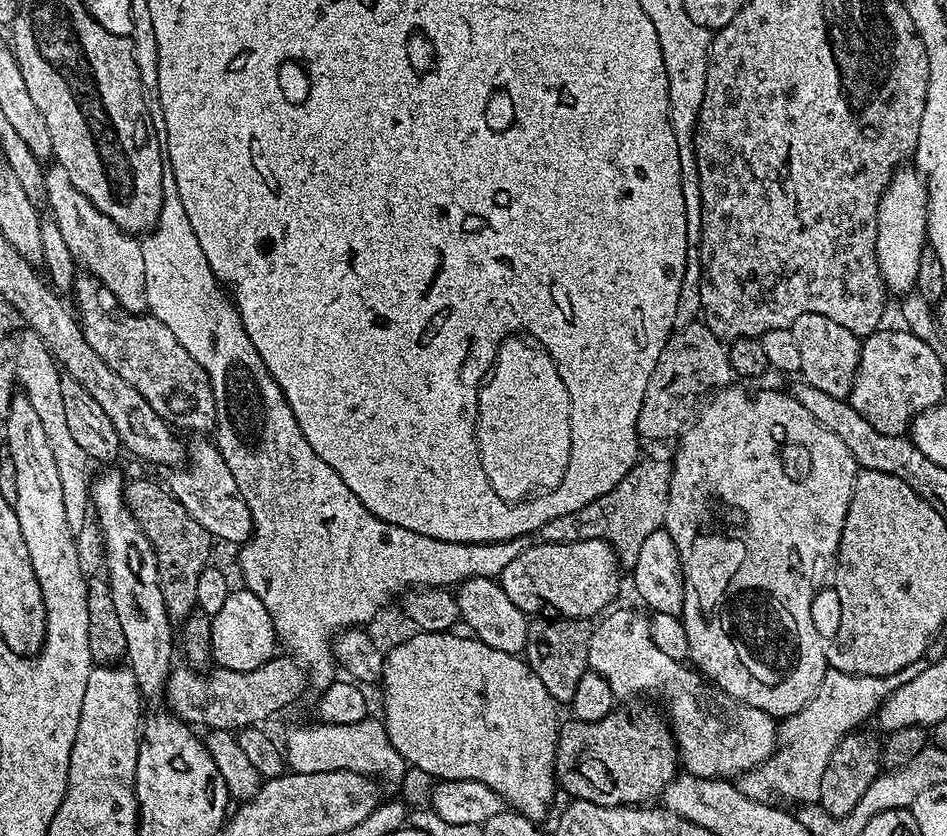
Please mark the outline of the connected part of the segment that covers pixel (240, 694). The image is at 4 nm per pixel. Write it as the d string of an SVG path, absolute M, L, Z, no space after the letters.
M277 654L272 659L267 660L258 670L226 670L219 666L213 667L207 672L195 672L193 668L187 666L173 667L168 673L168 685L164 687L163 699L168 699L167 707L171 715L184 721L189 726L205 724L205 729L227 728L229 730L239 730L263 725L263 720L271 718L275 712L283 710L287 704L292 704L304 692L304 687L309 687L310 681L308 673L302 667L299 660L288 654Z

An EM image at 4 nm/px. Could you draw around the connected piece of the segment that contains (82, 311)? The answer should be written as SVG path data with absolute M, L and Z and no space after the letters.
M91 274L77 275L76 281L72 283L71 295L76 296L74 308L90 350L94 350L94 354L98 354L98 358L102 358L102 362L106 362L106 366L110 366L110 370L114 370L118 378L122 378L122 382L130 382L130 386L134 386L134 390L138 390L138 394L142 394L142 398L146 398L146 402L154 406L156 413L177 429L186 428L190 432L196 432L192 434L208 434L215 429L216 403L208 371L198 366L190 350L186 350L186 346L182 346L182 342L178 342L178 338L170 334L170 326L158 322L158 318L151 314L127 312L118 298L114 298L114 294L106 290L104 283Z

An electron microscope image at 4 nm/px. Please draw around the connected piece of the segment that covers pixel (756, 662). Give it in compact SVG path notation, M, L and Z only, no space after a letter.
M729 386L721 388L711 397L712 401L704 408L704 413L697 418L696 424L689 423L683 429L682 435L679 437L680 445L676 448L676 457L671 457L672 473L670 474L670 490L668 491L668 505L666 506L666 518L664 519L663 528L668 531L670 538L674 538L674 546L678 546L678 554L682 562L682 570L684 571L684 610L682 613L682 621L686 630L686 637L689 639L689 657L691 663L711 683L717 688L721 688L726 694L730 694L735 700L742 704L749 704L752 708L762 710L767 716L773 718L787 718L793 716L798 710L802 710L802 706L806 706L806 702L810 702L812 695L818 690L818 686L822 682L825 672L829 671L828 659L824 657L826 647L825 637L820 637L820 632L816 629L816 620L812 617L812 603L816 600L816 591L824 584L824 579L829 579L830 573L834 568L836 551L840 549L840 539L842 538L842 526L846 526L846 510L850 510L850 498L854 490L854 482L856 481L856 473L858 465L855 458L850 454L850 450L846 450L846 442L842 442L842 438L838 438L838 434L834 434L834 430L826 430L826 426L822 426L822 422L818 422L818 418L814 418L814 414L810 414L810 410L806 410L806 406L802 406L802 402L798 402L795 395L784 392L756 392L751 396L744 388L736 388L737 386Z

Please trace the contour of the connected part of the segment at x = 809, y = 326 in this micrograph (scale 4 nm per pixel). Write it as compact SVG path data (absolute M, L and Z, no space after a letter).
M802 314L792 323L794 342L798 342L798 354L802 357L799 375L803 383L815 386L830 394L830 398L848 400L852 394L856 367L860 364L861 337L856 336L846 326L838 326L834 318L826 318L826 314Z

